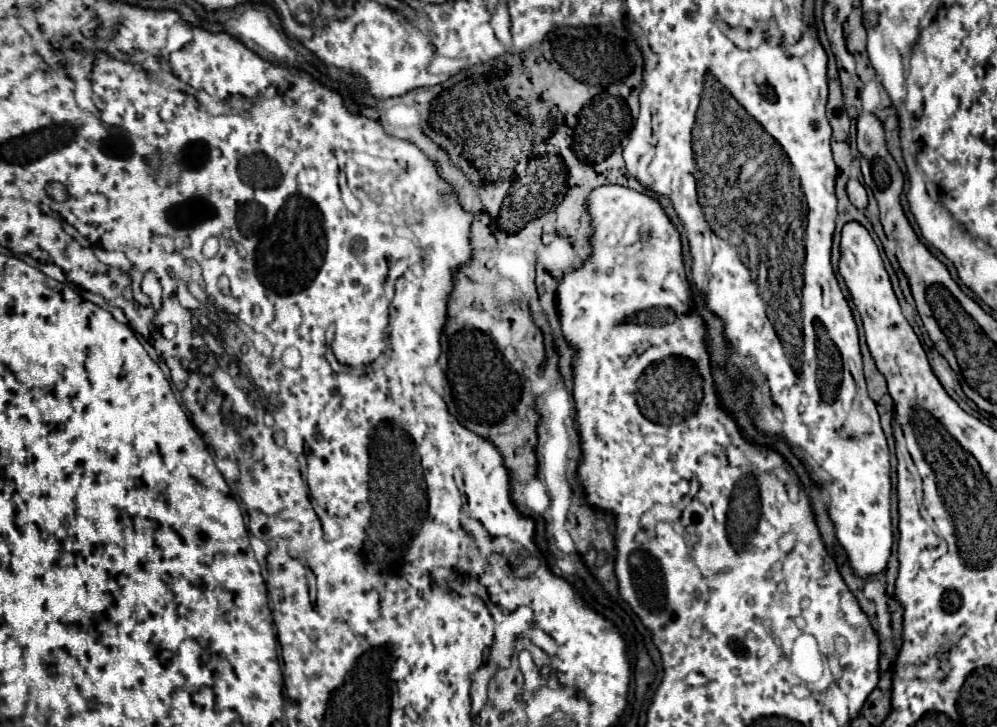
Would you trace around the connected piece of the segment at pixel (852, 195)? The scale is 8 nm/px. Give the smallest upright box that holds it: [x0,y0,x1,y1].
[846,178,868,210]

